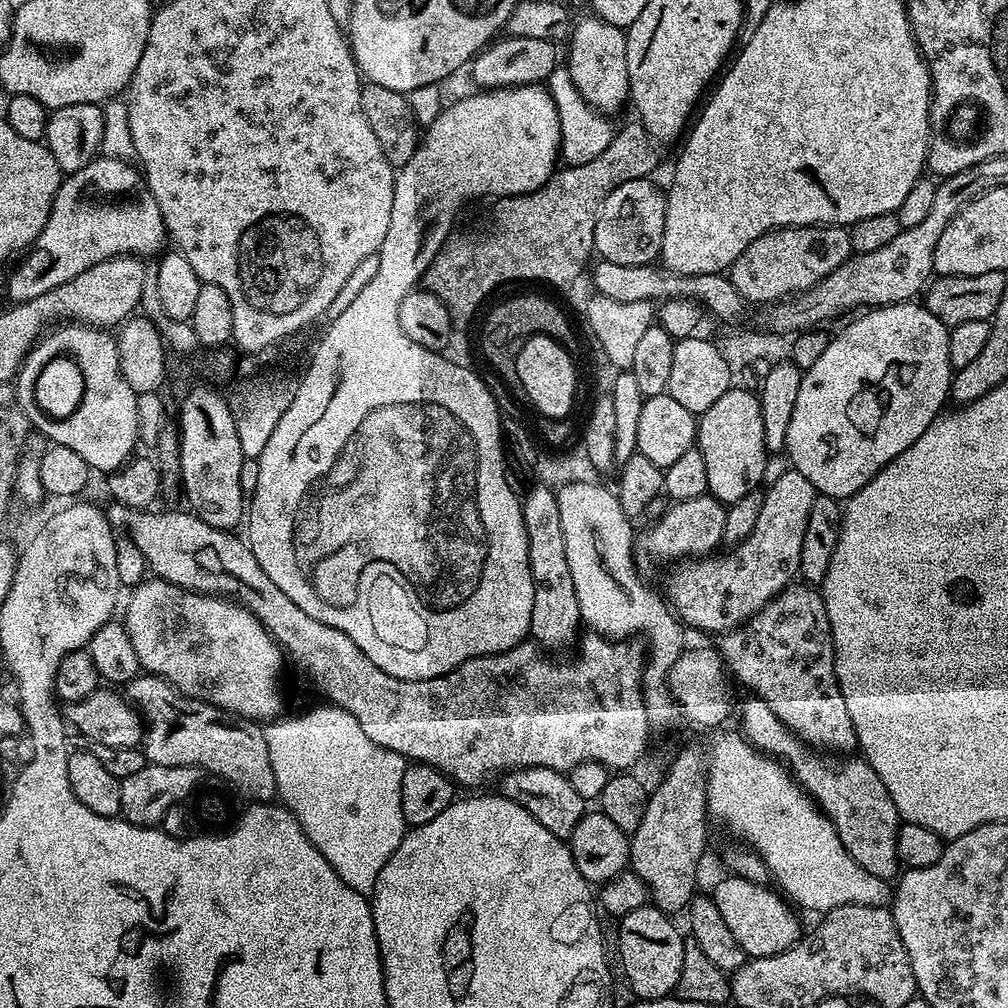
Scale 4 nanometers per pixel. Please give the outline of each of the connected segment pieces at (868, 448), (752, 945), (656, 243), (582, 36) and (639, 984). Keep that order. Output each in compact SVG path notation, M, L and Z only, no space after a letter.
M918 302L869 307L863 313L865 316L850 321L837 336L833 335L829 339L826 350L822 351L814 366L803 371L802 386L798 386L798 399L794 401L794 414L790 414L790 426L786 429L784 452L786 457L788 456L789 462L792 463L789 465L798 474L802 474L802 478L806 478L806 482L810 482L810 486L814 486L821 496L833 496L834 499L841 502L847 501L848 497L853 496L858 490L862 490L862 486L866 486L866 482L870 482L870 478L877 476L890 461L898 458L898 454L902 454L902 450L910 450L910 446L914 446L914 442L918 442L918 438L922 438L926 426L930 426L930 422L934 422L937 416L945 411L944 403L949 403L954 375L948 342L950 328L938 318L934 318L934 314L930 314L930 310L923 303L916 303Z
M725 875L725 880L720 880L716 884L716 889L710 892L712 900L718 906L718 914L722 914L723 920L726 921L726 927L734 934L734 939L738 941L738 946L742 946L745 957L754 956L773 956L782 950L786 950L795 944L802 935L800 924L796 921L796 916L791 912L789 901L785 899L779 891L763 884L755 884L741 876Z
M651 179L631 180L618 186L600 207L594 230L595 251L605 260L626 266L651 264L659 257L664 237L666 196L652 185Z
M587 14L575 21L570 39L567 41L568 61L566 67L578 94L597 112L613 114L623 104L629 103L628 67L626 66L625 29L606 22L600 16Z
M645 906L630 910L630 914L619 917L620 937L616 944L620 947L622 975L632 987L633 997L642 1000L663 1000L676 991L678 974L682 974L682 950L685 937L672 925L673 917L655 906Z

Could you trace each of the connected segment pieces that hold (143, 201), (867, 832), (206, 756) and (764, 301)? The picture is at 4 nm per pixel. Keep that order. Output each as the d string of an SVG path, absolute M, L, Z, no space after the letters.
M97 155L95 160L82 166L82 170L69 172L61 179L60 189L50 210L50 218L46 218L42 234L38 234L32 247L27 249L23 257L25 260L7 273L8 296L12 304L30 302L30 298L38 298L38 294L46 294L46 290L54 290L54 286L62 286L62 282L78 278L82 270L90 270L90 266L109 260L111 256L149 258L152 255L155 257L165 247L163 244L166 244L166 233L162 214L158 210L158 202L154 202L144 182L141 169L135 163L127 164L116 156L104 155Z
M748 698L745 702L740 720L744 723L743 739L755 744L761 753L771 754L783 761L796 777L797 785L820 805L821 812L828 817L829 825L850 858L858 862L868 876L883 882L891 881L901 867L896 841L902 823L900 810L886 786L882 786L882 778L878 778L867 760L852 754L841 759L844 760L841 764L835 764L832 761L835 759L817 754L803 744L761 700L755 698Z
M141 674L133 678L126 685L126 696L129 701L134 702L142 717L145 727L142 751L147 763L158 766L192 764L205 773L213 772L214 775L221 776L226 783L233 784L237 788L235 791L241 797L249 796L247 799L252 802L268 802L276 796L274 766L270 766L270 750L266 746L264 729L257 721L244 720L241 716L224 712L218 706L207 704L204 700L187 696L184 692L179 692L173 684L163 680L161 676L151 674Z
M813 226L811 228L778 228L762 234L732 263L726 275L734 290L749 305L767 306L806 291L826 278L842 262L853 255L848 228L844 226Z

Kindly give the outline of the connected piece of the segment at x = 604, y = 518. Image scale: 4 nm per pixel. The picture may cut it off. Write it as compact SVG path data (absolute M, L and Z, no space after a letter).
M570 482L555 489L558 498L558 514L562 518L562 538L566 538L566 562L570 562L570 575L574 578L574 590L578 594L580 619L591 631L609 638L622 634L626 638L626 620L620 620L620 608L612 608L612 596L620 596L624 588L612 588L612 584L645 584L638 571L634 555L633 521L622 510L615 491L603 488L600 482Z

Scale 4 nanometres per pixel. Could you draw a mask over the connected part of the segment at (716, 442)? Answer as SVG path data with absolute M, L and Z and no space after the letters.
M733 386L710 410L699 413L696 425L696 444L706 461L708 491L724 505L746 498L746 494L761 487L760 479L768 468L770 453L762 434L762 406L755 391Z

